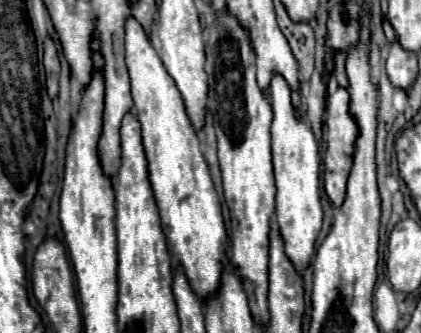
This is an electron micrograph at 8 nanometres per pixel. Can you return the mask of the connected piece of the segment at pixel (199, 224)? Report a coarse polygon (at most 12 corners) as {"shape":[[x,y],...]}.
{"shape":[[145,28],[125,62],[149,180],[201,298],[219,288],[225,224],[181,92]]}

